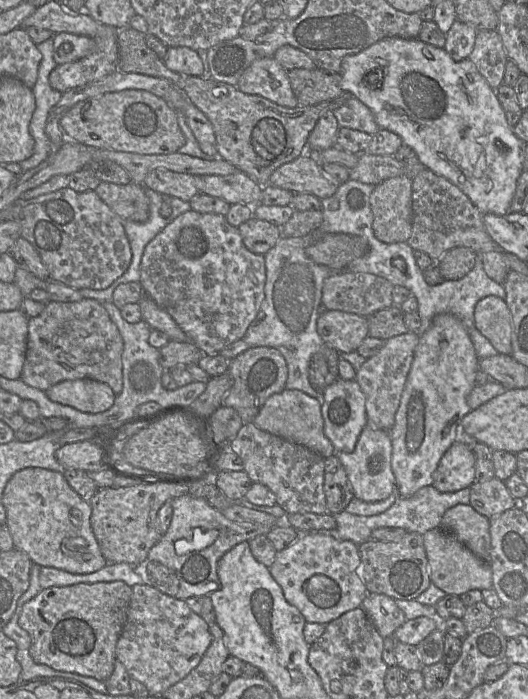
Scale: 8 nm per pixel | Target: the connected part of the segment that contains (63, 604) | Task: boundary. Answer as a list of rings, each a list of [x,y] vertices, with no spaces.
[[[124,581],[78,583],[70,586],[42,589],[26,602],[19,617],[19,625],[31,638],[30,655],[36,663],[55,670],[76,673],[105,682],[116,662],[116,644],[127,619],[132,587]]]

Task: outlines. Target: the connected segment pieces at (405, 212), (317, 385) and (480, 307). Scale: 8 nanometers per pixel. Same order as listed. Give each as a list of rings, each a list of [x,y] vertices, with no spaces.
[[[401,175],[389,178],[374,187],[370,196],[375,237],[386,244],[406,242],[412,231],[412,177]]]
[[[323,344],[309,363],[308,379],[311,386],[320,394],[338,378],[340,354],[332,347]]]
[[[497,296],[482,298],[475,306],[473,326],[500,354],[512,354],[512,316],[503,299]]]

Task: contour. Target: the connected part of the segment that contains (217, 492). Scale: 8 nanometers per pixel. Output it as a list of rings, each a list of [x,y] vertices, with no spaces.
[[[211,481],[188,484],[139,483],[126,487],[99,488],[89,502],[92,508],[91,526],[107,562],[137,565],[144,561],[150,549],[160,539],[159,509],[165,502],[184,495],[203,498],[218,511],[234,504],[233,500]]]

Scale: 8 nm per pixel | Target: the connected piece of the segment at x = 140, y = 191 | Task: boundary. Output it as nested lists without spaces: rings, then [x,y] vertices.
[[[100,182],[95,191],[122,220],[144,222],[148,219],[149,199],[143,184]]]

